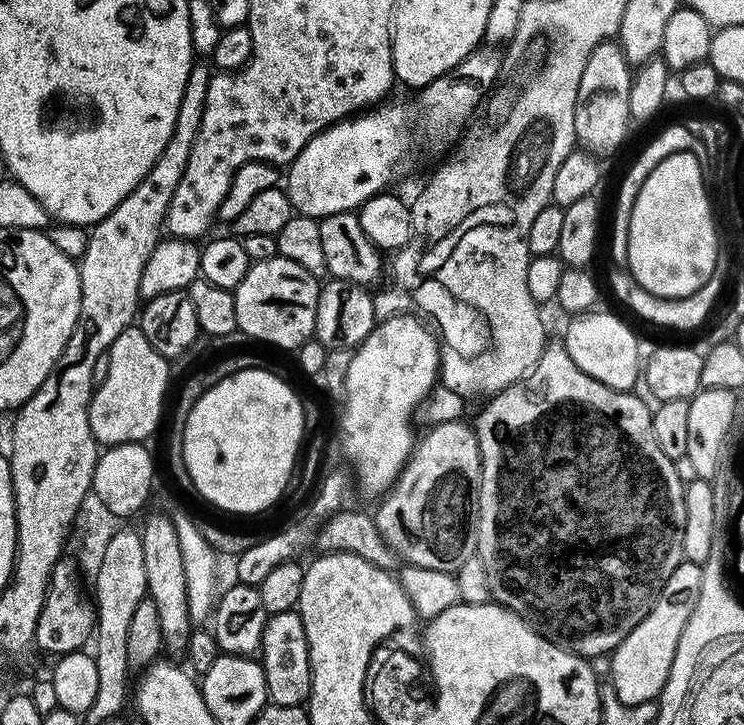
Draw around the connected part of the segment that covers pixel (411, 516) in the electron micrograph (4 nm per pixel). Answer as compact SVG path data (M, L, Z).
M460 420L446 421L444 424L435 425L427 432L429 433L425 438L423 435L423 438L417 443L416 451L413 452L395 484L392 485L387 495L383 497L382 503L384 505L381 506L380 513L375 513L374 519L379 527L381 538L388 543L388 552L392 554L397 552L404 559L403 563L405 565L413 564L414 566L422 566L426 570L442 570L443 572L455 574L471 556L476 555L478 518L480 517L480 451L478 450L475 431L469 425L467 428L464 422Z

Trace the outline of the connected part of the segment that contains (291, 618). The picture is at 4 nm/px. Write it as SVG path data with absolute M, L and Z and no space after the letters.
M299 611L273 612L262 630L258 653L268 683L268 699L277 708L301 707L312 692L312 662L306 638L306 626Z

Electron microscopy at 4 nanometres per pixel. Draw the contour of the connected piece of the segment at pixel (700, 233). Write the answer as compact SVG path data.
M689 152L667 156L641 186L638 198L632 207L628 231L627 271L650 294L676 300L679 296L694 294L717 271L717 250L714 246L714 222L710 194L704 189L704 172L700 169L701 157Z

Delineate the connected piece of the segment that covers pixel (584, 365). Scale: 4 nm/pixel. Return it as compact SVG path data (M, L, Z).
M589 310L573 315L569 319L572 321L564 332L562 343L570 358L574 358L574 366L578 366L578 370L582 370L590 378L614 390L632 392L642 376L641 369L638 367L641 356L636 349L636 336L618 317L600 311Z

